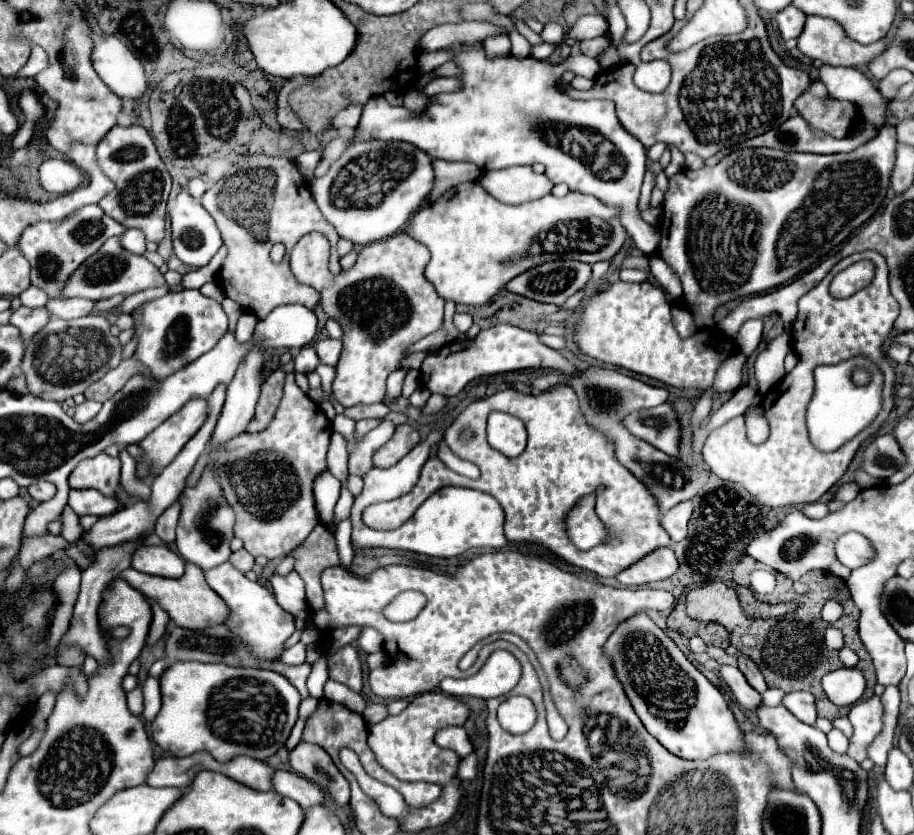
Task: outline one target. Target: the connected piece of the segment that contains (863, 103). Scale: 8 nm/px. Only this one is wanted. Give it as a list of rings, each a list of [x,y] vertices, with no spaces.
[[[824,65],[819,71],[819,79],[827,85],[827,91],[833,99],[851,101],[857,105],[861,117],[867,123],[875,123],[879,127],[885,125],[887,103],[867,75],[853,67]]]

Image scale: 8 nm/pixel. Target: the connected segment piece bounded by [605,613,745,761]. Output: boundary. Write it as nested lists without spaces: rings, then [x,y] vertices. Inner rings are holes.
[[[645,613],[619,625],[605,643],[605,653],[615,663],[617,677],[645,729],[667,751],[691,761],[709,759],[715,753],[745,751],[743,733],[723,693],[695,669],[681,649]]]

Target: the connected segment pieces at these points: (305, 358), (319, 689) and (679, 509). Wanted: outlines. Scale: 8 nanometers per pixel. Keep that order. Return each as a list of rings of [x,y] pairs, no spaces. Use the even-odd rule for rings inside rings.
[[[313,345],[303,347],[301,353],[295,357],[295,371],[297,371],[297,373],[309,373],[309,371],[313,371],[317,365],[319,365],[319,357],[317,357]]]
[[[319,657],[315,663],[313,663],[313,671],[307,679],[307,687],[309,687],[309,693],[317,699],[323,697],[323,685],[325,681],[329,679],[329,673],[327,673],[327,659],[325,657]]]
[[[683,501],[683,503],[675,505],[673,509],[669,509],[667,513],[663,513],[661,525],[665,527],[665,531],[669,533],[673,543],[687,537],[687,523],[691,519],[691,513],[693,513],[693,501]]]

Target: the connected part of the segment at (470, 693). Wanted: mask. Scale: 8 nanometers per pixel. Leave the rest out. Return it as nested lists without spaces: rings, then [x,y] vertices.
[[[495,651],[483,669],[469,679],[443,679],[439,689],[457,697],[491,699],[509,693],[521,677],[519,661],[507,651]]]

